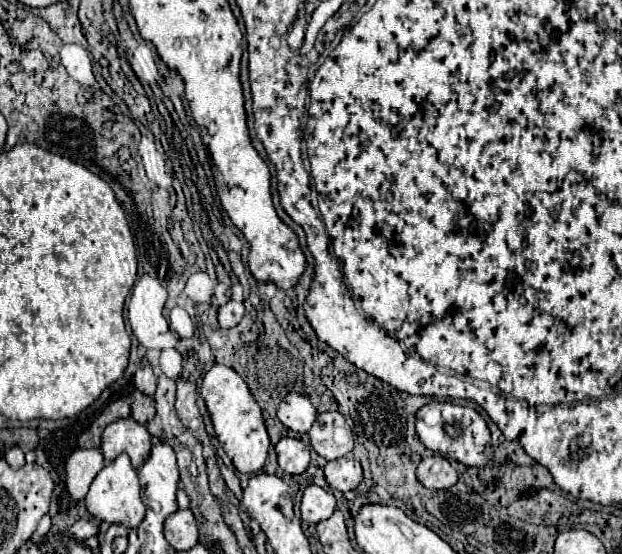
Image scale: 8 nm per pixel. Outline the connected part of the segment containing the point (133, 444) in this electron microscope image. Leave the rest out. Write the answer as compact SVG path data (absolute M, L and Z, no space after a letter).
M132 417L114 421L102 433L102 453L106 461L112 461L120 453L128 453L132 465L138 469L148 459L150 433Z

